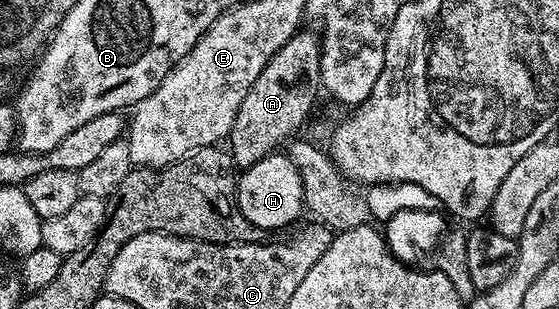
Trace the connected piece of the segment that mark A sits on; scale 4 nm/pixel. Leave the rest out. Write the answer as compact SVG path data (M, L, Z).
M299 29L282 45L280 52L268 60L264 72L256 76L256 84L248 88L248 96L244 96L228 135L228 153L234 159L235 167L245 168L256 164L261 158L285 147L297 135L294 133L309 120L310 109L320 95L322 84L322 44L315 31L313 34L306 29Z

